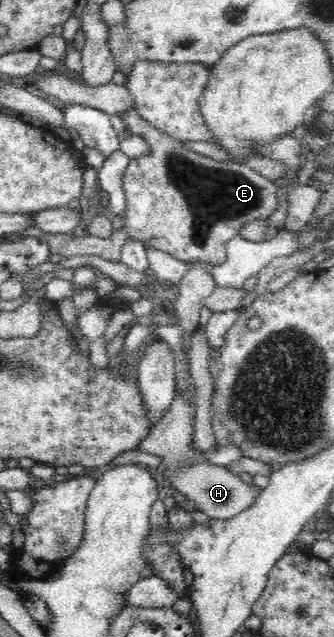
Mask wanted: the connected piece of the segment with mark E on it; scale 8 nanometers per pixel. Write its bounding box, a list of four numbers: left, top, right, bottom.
[16,108,278,266]

